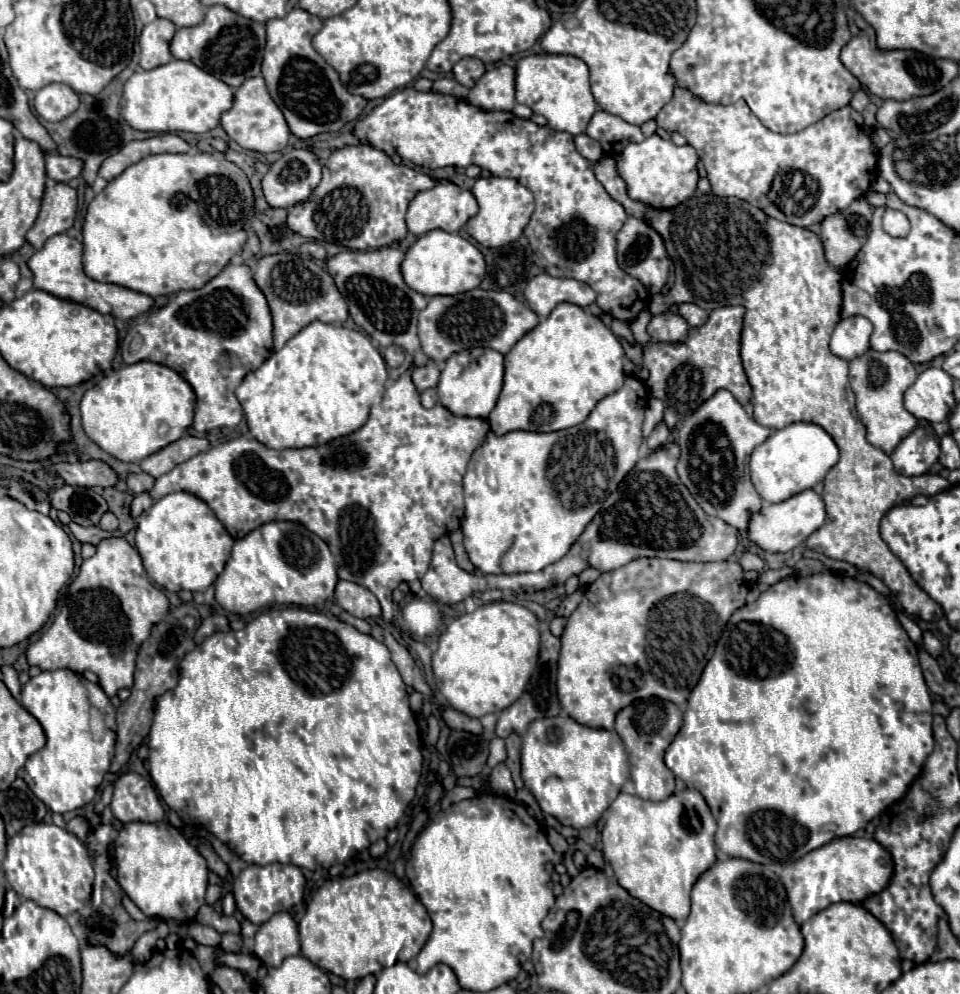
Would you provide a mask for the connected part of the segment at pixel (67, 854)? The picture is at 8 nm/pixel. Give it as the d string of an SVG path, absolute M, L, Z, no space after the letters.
M29 824L9 838L3 870L9 886L19 896L55 910L63 918L83 912L91 900L91 884L95 876L91 856L77 836L55 824Z

